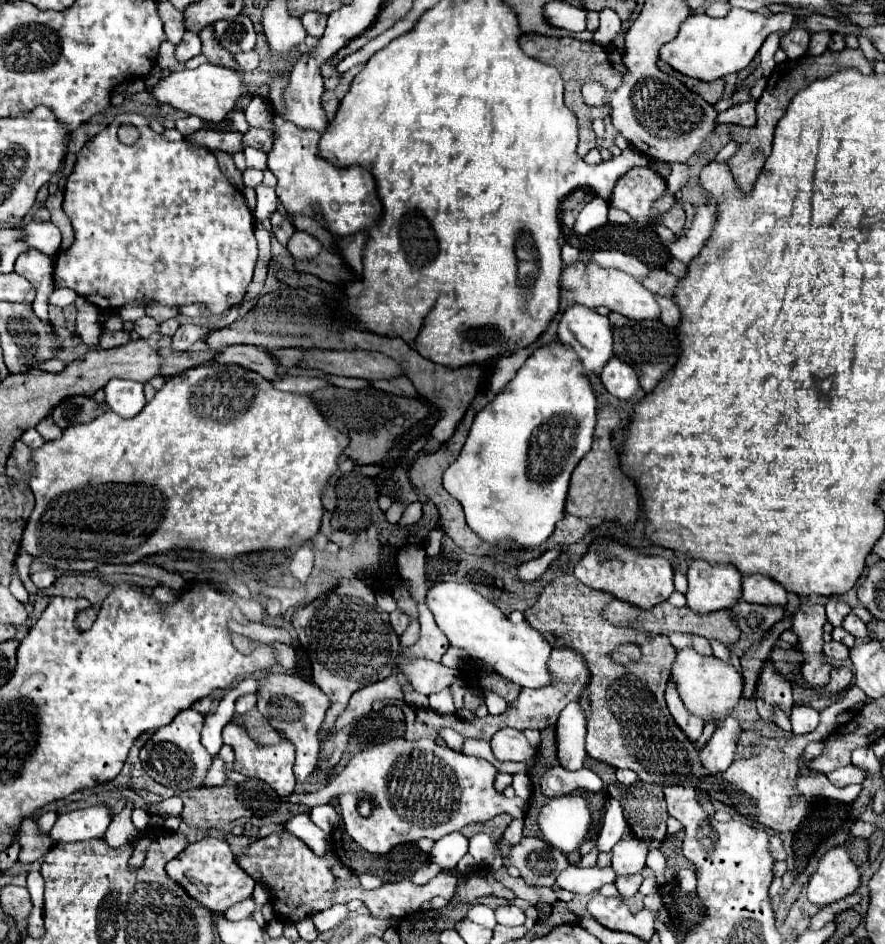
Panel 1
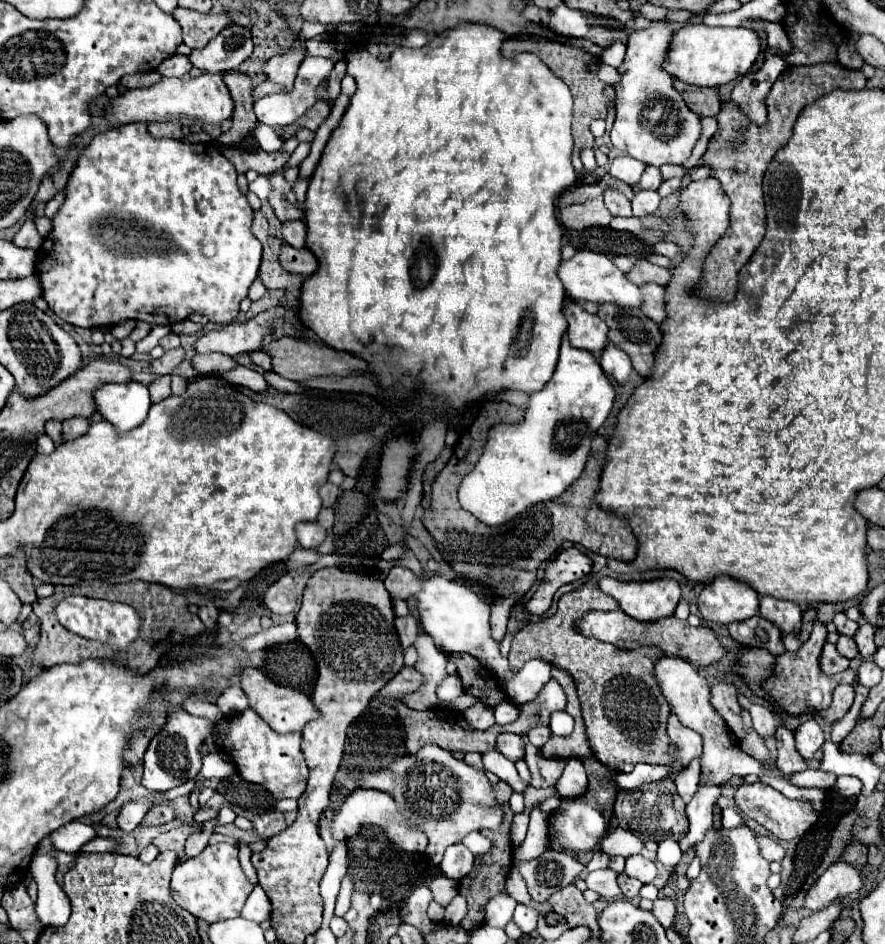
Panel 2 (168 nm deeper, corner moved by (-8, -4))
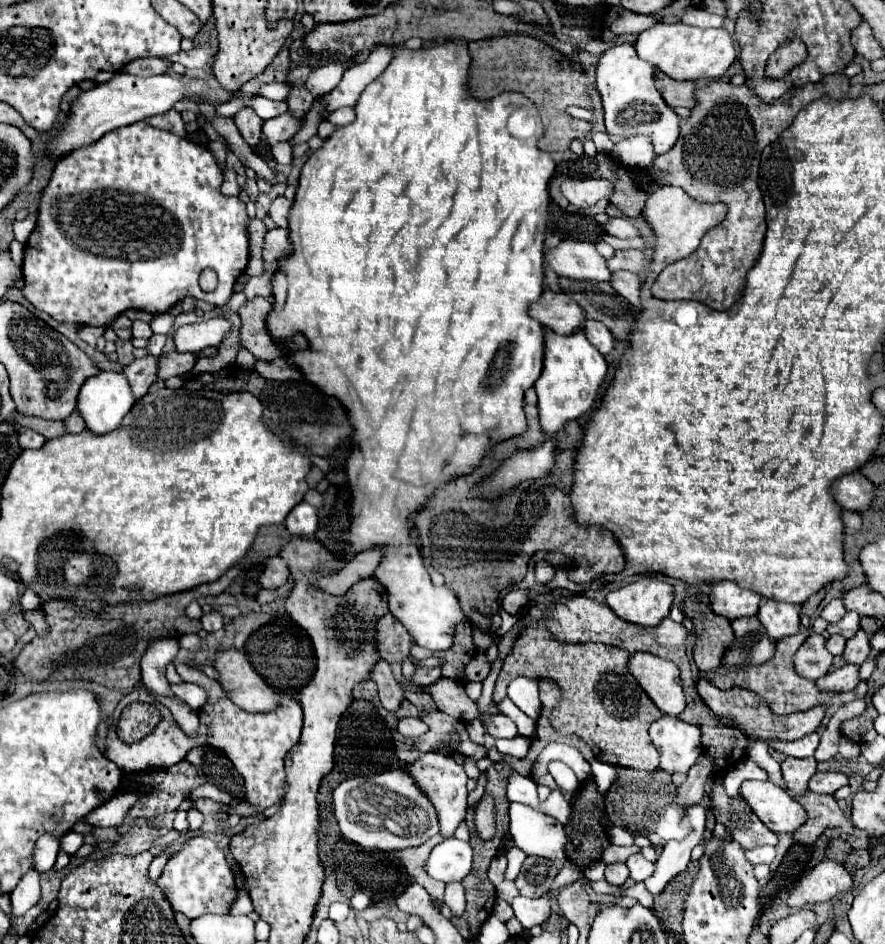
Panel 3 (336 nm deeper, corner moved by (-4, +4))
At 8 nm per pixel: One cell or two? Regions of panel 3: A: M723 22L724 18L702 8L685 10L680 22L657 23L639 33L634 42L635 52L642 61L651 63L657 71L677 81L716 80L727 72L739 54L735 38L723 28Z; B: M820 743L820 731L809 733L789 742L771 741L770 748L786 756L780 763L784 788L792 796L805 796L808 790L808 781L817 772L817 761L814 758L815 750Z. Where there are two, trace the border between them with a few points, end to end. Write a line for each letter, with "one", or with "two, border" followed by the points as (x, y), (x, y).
A: two, border (680, 22), (702, 27), (722, 27)
B: two, border (813, 756), (804, 758), (786, 757)

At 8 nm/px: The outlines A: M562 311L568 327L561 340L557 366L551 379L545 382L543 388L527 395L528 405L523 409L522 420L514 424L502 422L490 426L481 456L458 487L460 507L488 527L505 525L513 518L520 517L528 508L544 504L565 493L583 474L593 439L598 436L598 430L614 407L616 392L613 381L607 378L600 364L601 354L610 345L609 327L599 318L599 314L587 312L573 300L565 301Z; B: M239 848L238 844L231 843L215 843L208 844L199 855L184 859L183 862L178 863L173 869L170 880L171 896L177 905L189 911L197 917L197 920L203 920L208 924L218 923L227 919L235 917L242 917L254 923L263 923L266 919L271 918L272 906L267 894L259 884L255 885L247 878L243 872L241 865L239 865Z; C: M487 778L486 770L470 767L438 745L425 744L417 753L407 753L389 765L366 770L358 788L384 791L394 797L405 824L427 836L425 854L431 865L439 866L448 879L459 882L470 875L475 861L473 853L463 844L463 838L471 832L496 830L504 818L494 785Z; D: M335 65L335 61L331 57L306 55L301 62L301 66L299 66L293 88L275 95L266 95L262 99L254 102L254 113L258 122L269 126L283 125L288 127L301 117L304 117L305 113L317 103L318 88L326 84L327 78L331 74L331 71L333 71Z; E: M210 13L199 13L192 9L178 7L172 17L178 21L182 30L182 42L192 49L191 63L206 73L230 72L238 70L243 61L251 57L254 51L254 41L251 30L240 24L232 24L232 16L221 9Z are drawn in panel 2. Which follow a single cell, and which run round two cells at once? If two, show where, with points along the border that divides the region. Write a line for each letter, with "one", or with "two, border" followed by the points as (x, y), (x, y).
A: two, border (565, 335), (574, 346), (590, 352), (599, 360)
B: two, border (254, 886), (244, 901), (239, 913), (240, 915)
C: two, border (461, 842), (451, 844), (444, 851), (439, 865)
D: one
E: two, border (232, 24), (225, 26), (203, 46), (192, 50)

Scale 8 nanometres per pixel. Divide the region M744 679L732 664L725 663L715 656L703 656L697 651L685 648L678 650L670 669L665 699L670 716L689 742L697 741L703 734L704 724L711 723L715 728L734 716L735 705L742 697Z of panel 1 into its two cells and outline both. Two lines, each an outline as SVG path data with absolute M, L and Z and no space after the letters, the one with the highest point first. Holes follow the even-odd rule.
M690 648L678 650L670 669L670 681L677 689L686 712L700 717L703 724L713 724L715 728L720 728L720 724L734 716L733 710L742 697L744 687L742 674L732 664L715 656L703 656Z
M672 681L667 682L665 699L670 716L673 717L681 732L686 735L686 740L689 742L697 741L697 738L703 734L704 730L702 719L686 712L686 707L682 704L681 698L679 698L677 689L674 688Z

